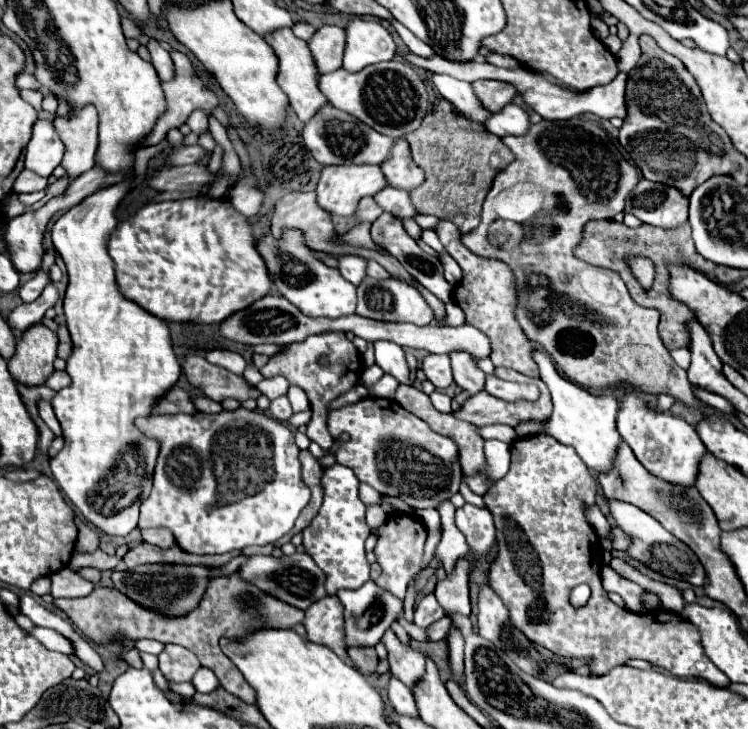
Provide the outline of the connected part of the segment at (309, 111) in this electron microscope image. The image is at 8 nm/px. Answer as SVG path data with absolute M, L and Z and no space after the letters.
M276 30L276 34L268 34L268 38L264 38L272 50L276 52L278 56L278 76L276 76L276 82L280 78L280 88L284 90L284 94L288 96L290 100L290 106L292 110L296 112L298 120L300 122L308 122L326 102L326 98L322 96L322 92L318 90L318 76L316 76L316 64L314 64L314 58L310 54L310 48L304 40L296 38L292 34L292 30Z

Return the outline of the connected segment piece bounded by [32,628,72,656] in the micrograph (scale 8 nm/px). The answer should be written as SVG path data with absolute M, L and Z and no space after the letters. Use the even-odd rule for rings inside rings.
M32 628L32 634L38 638L38 642L42 646L46 646L48 650L54 650L54 652L62 652L62 654L72 654L72 644L58 632L54 630L48 630L48 628Z

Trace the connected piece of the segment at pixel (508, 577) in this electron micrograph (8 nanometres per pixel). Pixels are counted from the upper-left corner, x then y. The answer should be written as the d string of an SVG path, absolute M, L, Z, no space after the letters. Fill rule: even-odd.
M536 434L536 438L516 438L510 444L510 452L512 464L508 474L488 490L484 502L494 516L500 546L488 580L492 590L510 610L512 624L522 630L532 642L548 648L558 656L590 660L592 674L596 676L606 674L614 666L626 664L626 660L630 658L642 658L652 666L668 670L674 676L702 678L716 687L732 688L728 677L704 654L698 628L682 620L680 614L666 610L634 614L608 600L608 592L602 588L600 580L602 544L586 518L586 508L594 504L598 484L588 466L580 462L576 450L572 450L572 446L556 442L556 438L548 438L548 434ZM576 584L588 584L592 588L592 596L582 608L572 608L570 604L570 592Z

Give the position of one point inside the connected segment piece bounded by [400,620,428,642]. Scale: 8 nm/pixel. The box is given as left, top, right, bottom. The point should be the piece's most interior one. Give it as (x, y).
(416, 633)

